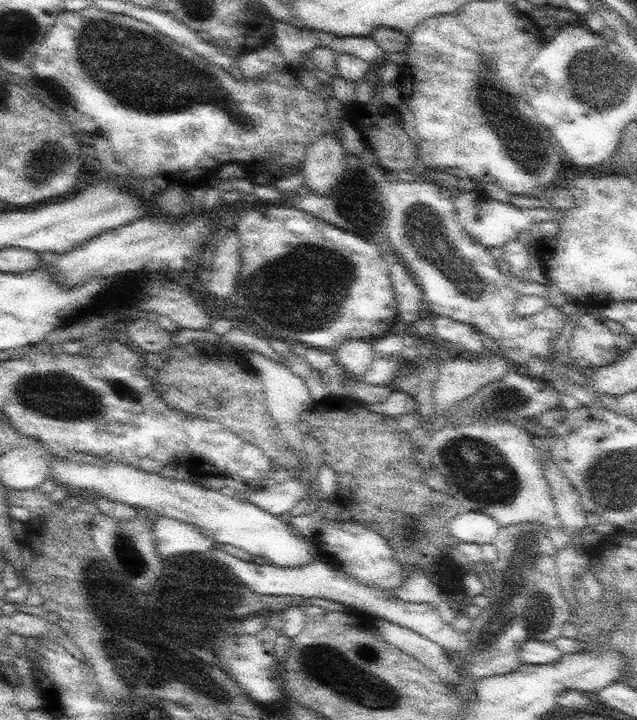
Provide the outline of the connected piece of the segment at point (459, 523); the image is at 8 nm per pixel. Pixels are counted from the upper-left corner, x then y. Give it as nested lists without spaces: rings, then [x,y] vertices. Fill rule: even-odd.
[[[462,512],[460,516],[452,519],[450,522],[450,532],[452,537],[460,543],[476,543],[483,545],[493,543],[498,536],[501,525],[496,518],[484,512]]]

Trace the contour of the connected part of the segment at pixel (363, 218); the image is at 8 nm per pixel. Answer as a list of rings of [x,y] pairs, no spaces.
[[[350,156],[350,158],[352,158],[352,171],[349,169],[344,171],[344,176],[334,185],[332,192],[326,195],[318,195],[308,185],[303,184],[298,187],[298,193],[294,197],[290,197],[290,199],[286,199],[286,202],[282,201],[279,204],[304,209],[312,216],[320,217],[322,220],[335,224],[344,230],[356,232],[358,236],[364,236],[369,241],[372,240],[372,242],[380,245],[382,244],[382,232],[386,230],[384,228],[384,216],[386,216],[389,208],[386,198],[382,194],[381,186],[386,181],[385,175],[388,174],[388,170],[382,166],[374,168],[370,164],[364,164],[358,157]]]

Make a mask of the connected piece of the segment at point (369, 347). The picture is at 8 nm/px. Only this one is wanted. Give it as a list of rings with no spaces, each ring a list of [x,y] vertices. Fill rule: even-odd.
[[[364,340],[342,342],[335,351],[339,363],[348,377],[363,381],[363,376],[372,367],[377,354],[372,343]]]

